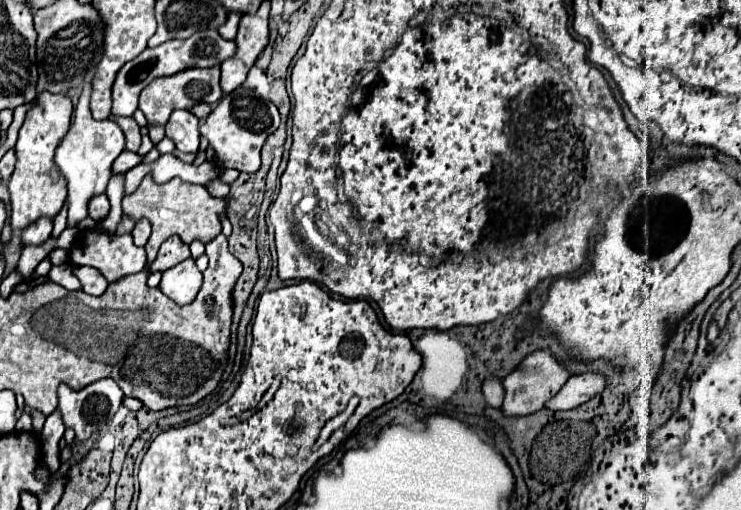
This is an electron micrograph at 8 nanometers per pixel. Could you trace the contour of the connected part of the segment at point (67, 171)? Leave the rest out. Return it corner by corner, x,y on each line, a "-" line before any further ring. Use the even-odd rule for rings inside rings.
85,84
83,94
75,106
75,118
71,122
71,128
65,134
65,138
59,142
57,154
55,154
55,162
61,168
63,176
67,178
67,186
69,186
67,226
77,226
79,220
87,218
89,198
105,192
105,186
111,178
111,164
125,148
125,138
117,122
113,122
111,118
101,120
101,122
93,120
91,110
89,110
89,94
91,94
91,84

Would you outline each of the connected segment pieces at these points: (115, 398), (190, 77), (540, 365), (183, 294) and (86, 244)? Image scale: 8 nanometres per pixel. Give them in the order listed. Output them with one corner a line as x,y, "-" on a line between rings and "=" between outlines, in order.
103,378
99,382
93,382
77,392
69,390
67,386
59,386
59,412
63,414
63,422
67,428
73,428
77,434
77,440
85,440
93,434
93,430
99,430
101,426
105,426
113,414
119,410
123,402
123,394
121,388
115,384
115,380
111,378
=
219,66
211,68
193,68
185,70
181,74
175,74
175,78
157,78
157,82
151,82
139,98
139,110
145,114
149,124
167,124
169,116
177,108
191,108
199,102
215,104
223,98
221,86
219,86
=
537,350
529,354
521,362
521,366
503,380
503,390
505,390
505,398
501,406
503,416
527,416
541,410
543,402
553,398
553,394
557,394
561,386
567,382
567,378
569,372
561,364
557,364
557,360
551,356
549,350
=
193,258
165,270
159,284
159,290
177,304
189,304
197,296
197,288
201,288
201,272
=
85,230
79,232
71,250
69,250
69,266
91,266
97,268
107,282
117,282
129,274
141,272
147,264
145,250
133,244
133,238
129,234
117,236
117,234
105,234
101,230

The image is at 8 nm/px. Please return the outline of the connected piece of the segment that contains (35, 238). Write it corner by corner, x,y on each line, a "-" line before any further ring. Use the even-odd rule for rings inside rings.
43,216
43,218
35,220
29,228
23,230
21,242
23,242
23,246
27,246
27,244
43,244
51,236
51,230
53,230
53,220

